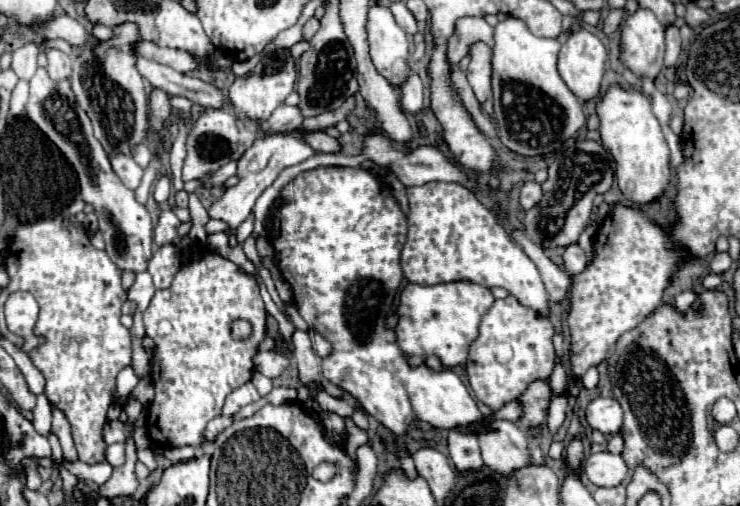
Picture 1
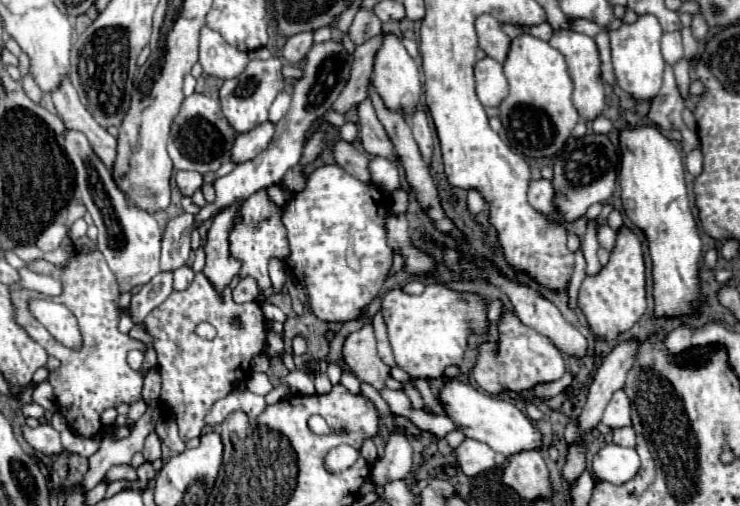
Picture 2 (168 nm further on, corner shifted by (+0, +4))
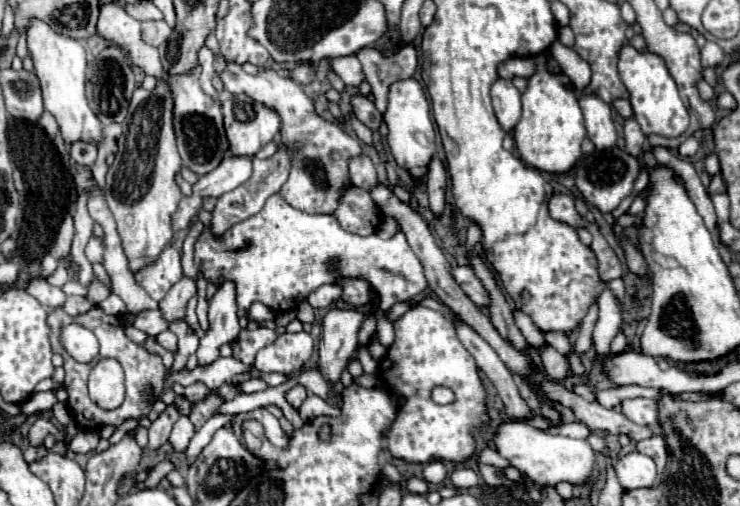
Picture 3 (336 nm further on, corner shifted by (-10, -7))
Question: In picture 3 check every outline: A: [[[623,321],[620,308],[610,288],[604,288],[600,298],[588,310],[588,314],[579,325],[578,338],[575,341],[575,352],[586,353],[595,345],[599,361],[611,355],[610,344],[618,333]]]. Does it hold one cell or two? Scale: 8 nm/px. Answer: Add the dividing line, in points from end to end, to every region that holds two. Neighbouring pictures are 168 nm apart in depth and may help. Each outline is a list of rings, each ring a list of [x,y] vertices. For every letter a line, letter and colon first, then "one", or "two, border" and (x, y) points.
A: two, border (597, 302), (597, 319), (592, 330), (594, 343)

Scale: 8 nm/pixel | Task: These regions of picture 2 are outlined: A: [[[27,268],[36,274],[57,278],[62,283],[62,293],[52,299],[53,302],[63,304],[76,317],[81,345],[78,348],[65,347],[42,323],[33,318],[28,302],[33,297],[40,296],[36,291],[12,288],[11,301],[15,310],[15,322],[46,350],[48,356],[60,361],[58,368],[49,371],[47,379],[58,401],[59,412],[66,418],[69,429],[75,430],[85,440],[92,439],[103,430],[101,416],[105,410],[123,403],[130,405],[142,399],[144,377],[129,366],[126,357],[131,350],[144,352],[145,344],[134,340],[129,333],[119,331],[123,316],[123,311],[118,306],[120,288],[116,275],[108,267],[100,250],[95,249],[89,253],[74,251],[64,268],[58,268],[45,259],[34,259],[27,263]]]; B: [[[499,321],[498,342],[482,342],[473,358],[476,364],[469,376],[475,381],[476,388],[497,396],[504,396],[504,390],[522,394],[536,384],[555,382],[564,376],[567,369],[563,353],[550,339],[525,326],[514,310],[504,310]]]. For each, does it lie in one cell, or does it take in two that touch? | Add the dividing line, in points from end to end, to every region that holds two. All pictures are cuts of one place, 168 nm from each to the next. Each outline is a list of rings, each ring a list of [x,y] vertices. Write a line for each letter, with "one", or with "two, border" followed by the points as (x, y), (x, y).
A: one
B: one

